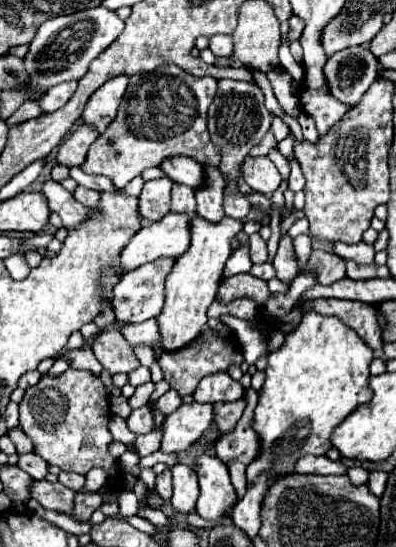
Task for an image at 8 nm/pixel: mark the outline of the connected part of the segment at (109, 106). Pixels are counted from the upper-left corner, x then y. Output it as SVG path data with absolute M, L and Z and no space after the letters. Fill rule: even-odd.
M119 75L117 79L109 79L105 85L101 85L101 89L97 89L89 97L81 113L81 121L95 127L97 133L103 135L117 115L117 107L123 99L127 83L129 83L129 77Z

